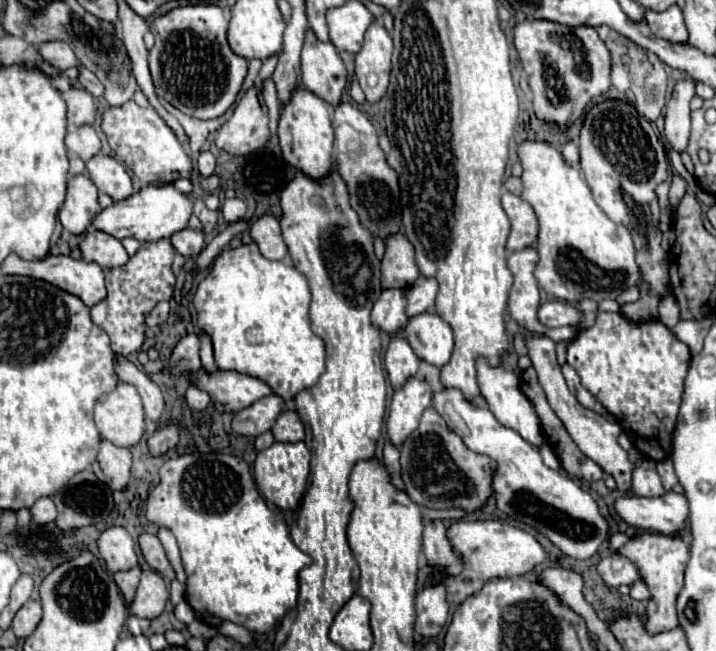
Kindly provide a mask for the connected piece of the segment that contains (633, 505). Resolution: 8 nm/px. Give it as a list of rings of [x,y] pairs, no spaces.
[[[665,492],[657,498],[617,498],[615,510],[627,524],[665,536],[683,532],[689,522],[689,502],[685,494],[675,492]]]

